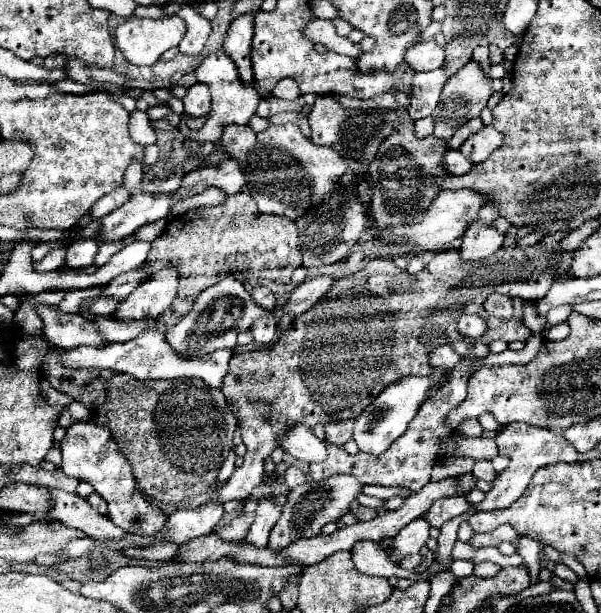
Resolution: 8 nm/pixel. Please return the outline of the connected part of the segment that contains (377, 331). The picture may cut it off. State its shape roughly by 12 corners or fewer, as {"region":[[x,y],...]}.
{"region":[[557,250],[371,260],[333,282],[221,392],[247,500],[277,438],[357,418],[463,340],[491,292],[543,298]]}

